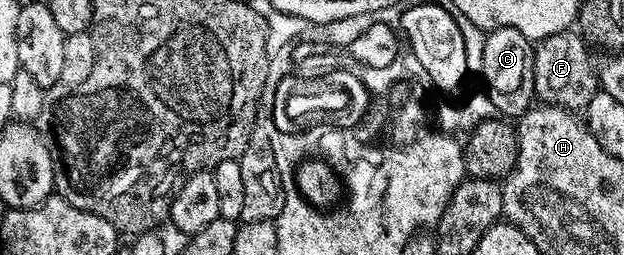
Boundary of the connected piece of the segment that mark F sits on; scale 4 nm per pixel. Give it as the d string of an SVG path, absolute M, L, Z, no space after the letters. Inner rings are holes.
M576 31L551 34L536 41L533 50L535 66L535 96L538 101L554 104L574 114L584 113L585 107L599 90L599 72L595 60L589 57L590 47Z

